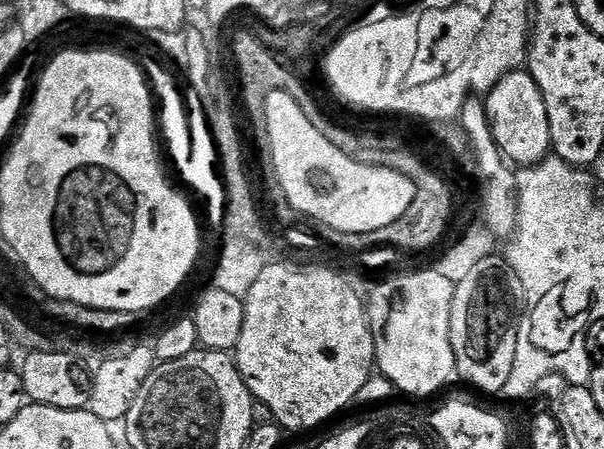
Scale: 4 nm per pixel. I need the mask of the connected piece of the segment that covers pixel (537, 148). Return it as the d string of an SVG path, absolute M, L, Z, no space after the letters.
M528 69L513 70L484 95L489 123L502 154L510 163L524 168L550 157L553 137L545 96Z

